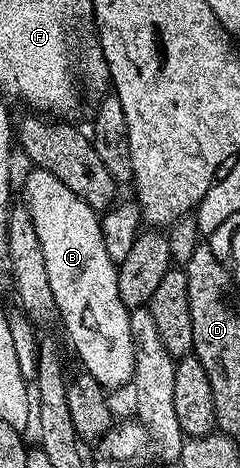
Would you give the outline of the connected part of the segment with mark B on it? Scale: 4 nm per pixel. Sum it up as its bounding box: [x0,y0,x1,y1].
[22,169,134,389]

